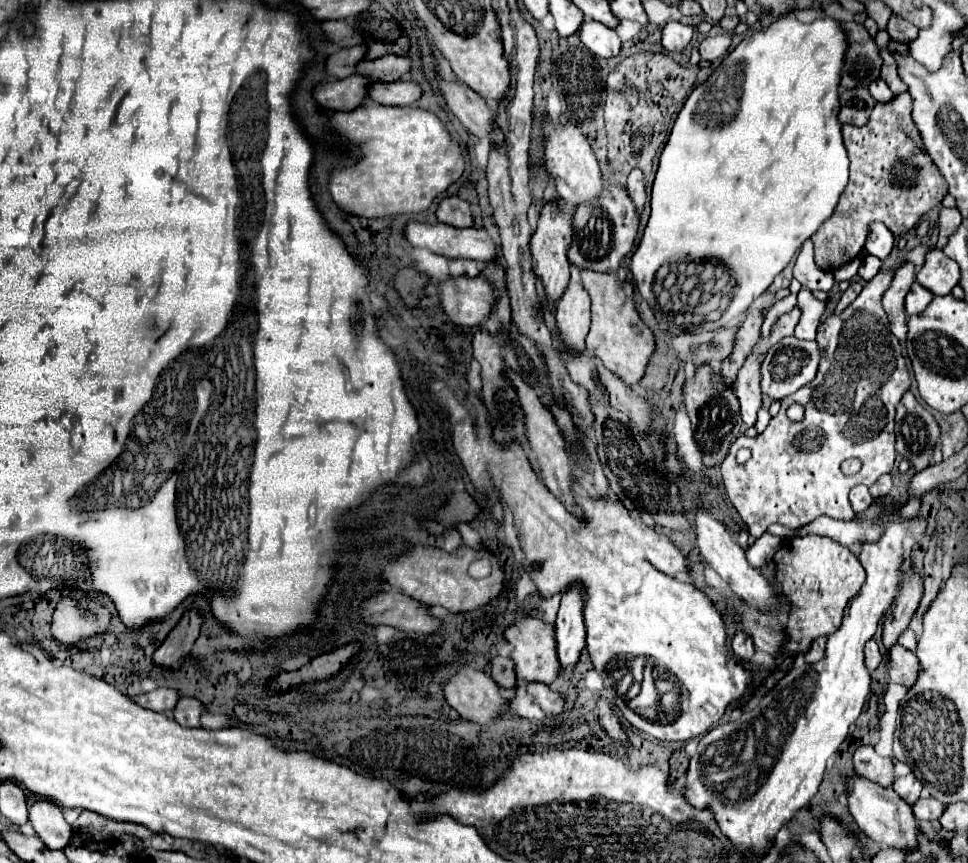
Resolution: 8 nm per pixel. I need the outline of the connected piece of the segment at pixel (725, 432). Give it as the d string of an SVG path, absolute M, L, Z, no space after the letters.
M707 364L697 368L697 374L693 376L693 380L685 382L683 394L687 402L687 414L693 424L693 440L697 442L703 454L703 466L713 468L723 462L731 442L741 434L743 420L739 418L739 402L731 390L723 390L719 382L713 382L711 366Z

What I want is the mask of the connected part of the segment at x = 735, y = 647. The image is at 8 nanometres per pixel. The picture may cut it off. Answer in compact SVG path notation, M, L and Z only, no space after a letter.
M737 630L735 636L733 636L733 642L731 642L731 650L733 650L733 654L737 658L749 660L753 656L753 652L755 652L755 646L753 646L753 642L751 642L751 638L747 634Z

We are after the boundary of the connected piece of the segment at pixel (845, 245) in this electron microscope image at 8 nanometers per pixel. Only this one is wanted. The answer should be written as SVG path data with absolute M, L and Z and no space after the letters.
M907 92L895 96L889 102L877 102L865 126L841 124L841 132L843 132L843 142L851 160L849 184L843 190L831 218L827 218L821 224L821 228L811 236L815 244L815 264L825 272L837 270L839 266L847 264L863 250L867 234L869 234L869 226L873 222L883 222L893 232L893 236L901 236L913 230L919 218L927 214L933 206L941 204L941 200L947 194L947 182L943 174L925 154L919 132L915 130L915 126L911 126L911 96Z

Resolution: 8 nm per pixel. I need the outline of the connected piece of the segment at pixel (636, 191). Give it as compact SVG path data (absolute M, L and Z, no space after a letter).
M633 168L631 174L627 176L627 192L631 196L631 200L635 202L637 210L641 212L643 210L643 204L645 204L645 182L643 182L643 172L639 168Z

